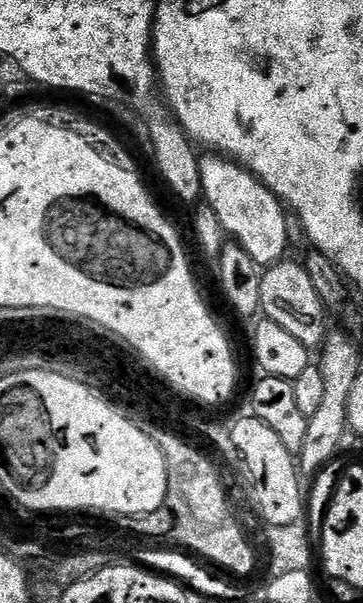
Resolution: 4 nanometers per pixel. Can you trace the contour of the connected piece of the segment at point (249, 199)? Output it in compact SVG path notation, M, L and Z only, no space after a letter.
M206 154L200 160L200 178L205 203L216 212L220 226L233 243L248 250L255 262L263 266L276 264L287 255L286 243L290 240L290 232L286 229L287 209L249 168L221 154Z

